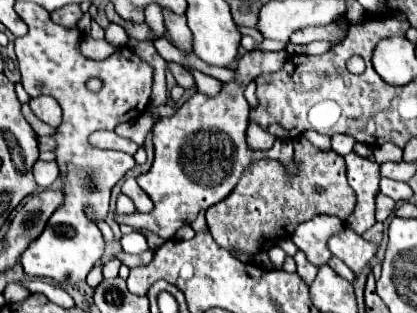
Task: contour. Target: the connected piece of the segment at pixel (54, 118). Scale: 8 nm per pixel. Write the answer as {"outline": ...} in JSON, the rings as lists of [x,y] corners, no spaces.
{"outline":[[[36,97],[30,99],[30,109],[36,113],[36,117],[50,127],[58,127],[62,121],[62,109],[52,97]]]}

